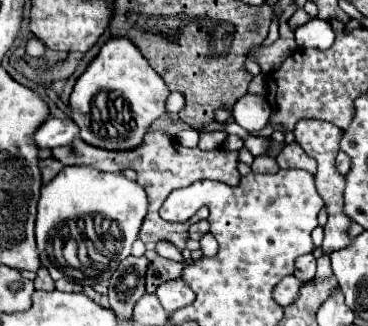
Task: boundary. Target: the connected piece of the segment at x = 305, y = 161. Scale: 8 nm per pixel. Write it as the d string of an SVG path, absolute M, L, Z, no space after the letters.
M297 141L283 145L283 149L277 155L277 163L281 169L305 169L309 173L317 171L317 161L309 157Z

